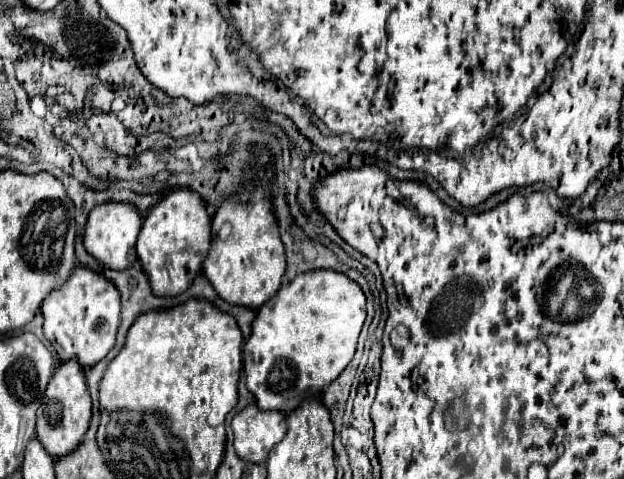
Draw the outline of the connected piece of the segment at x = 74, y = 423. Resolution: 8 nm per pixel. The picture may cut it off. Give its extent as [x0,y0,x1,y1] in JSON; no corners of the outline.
[37,359,91,457]

